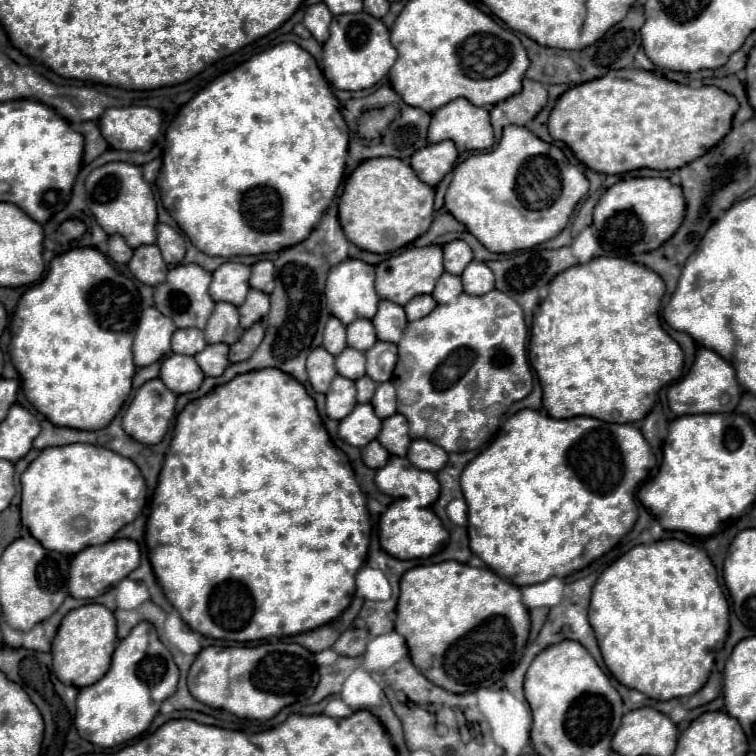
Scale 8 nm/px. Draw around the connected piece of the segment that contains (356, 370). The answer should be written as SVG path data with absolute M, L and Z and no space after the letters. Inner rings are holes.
M346 348L342 354L336 356L336 370L340 376L350 378L350 380L358 380L360 376L364 376L364 352L354 350L354 348Z

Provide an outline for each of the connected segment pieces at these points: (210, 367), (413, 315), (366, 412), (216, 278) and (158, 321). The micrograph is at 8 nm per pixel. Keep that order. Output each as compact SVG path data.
M208 344L194 356L206 376L220 376L228 368L228 344Z
M428 294L416 296L416 298L412 298L412 300L404 306L406 318L408 318L410 322L412 322L412 320L418 320L418 318L424 318L424 316L430 314L434 308L436 308L436 300L434 300L432 296L428 296Z
M356 404L356 408L340 420L338 436L356 448L362 448L364 444L376 440L378 432L382 428L382 420L374 414L374 408L370 404Z
M224 262L214 274L210 284L210 296L214 302L228 302L240 306L250 290L250 266L238 262Z
M154 306L144 308L136 338L132 344L134 364L136 366L150 366L158 362L162 356L170 354L170 338L176 332L176 326L168 316L160 314Z

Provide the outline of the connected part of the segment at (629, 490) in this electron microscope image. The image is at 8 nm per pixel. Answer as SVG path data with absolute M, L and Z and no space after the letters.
M520 410L500 430L500 436L464 468L460 478L468 504L470 548L496 574L512 578L516 586L552 576L565 578L612 550L632 530L638 516L636 488L657 466L650 444L636 426L608 424L590 416L556 419L538 410Z

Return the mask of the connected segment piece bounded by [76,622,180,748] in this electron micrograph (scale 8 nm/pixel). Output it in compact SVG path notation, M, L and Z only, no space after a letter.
M140 622L132 632L118 642L110 670L92 686L82 688L76 700L76 730L80 738L102 746L120 746L138 734L146 732L160 710L160 704L176 692L178 668L168 648L158 640L152 624Z

